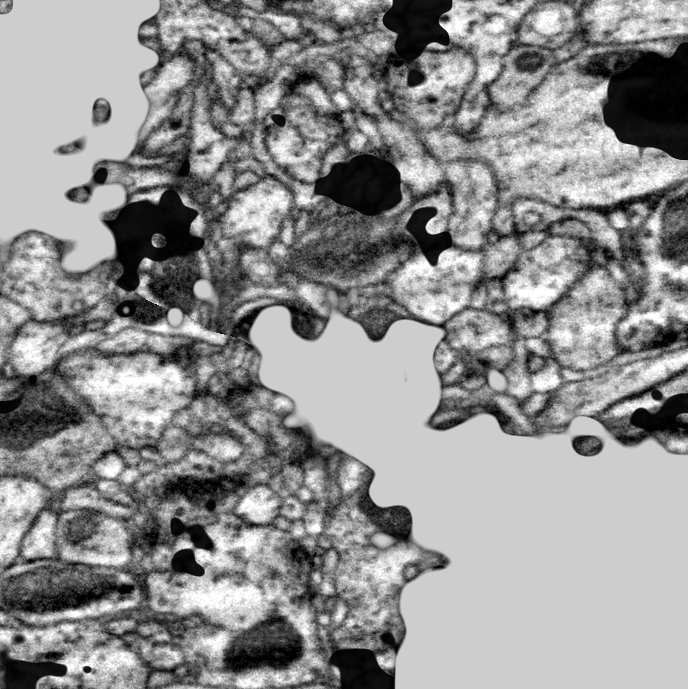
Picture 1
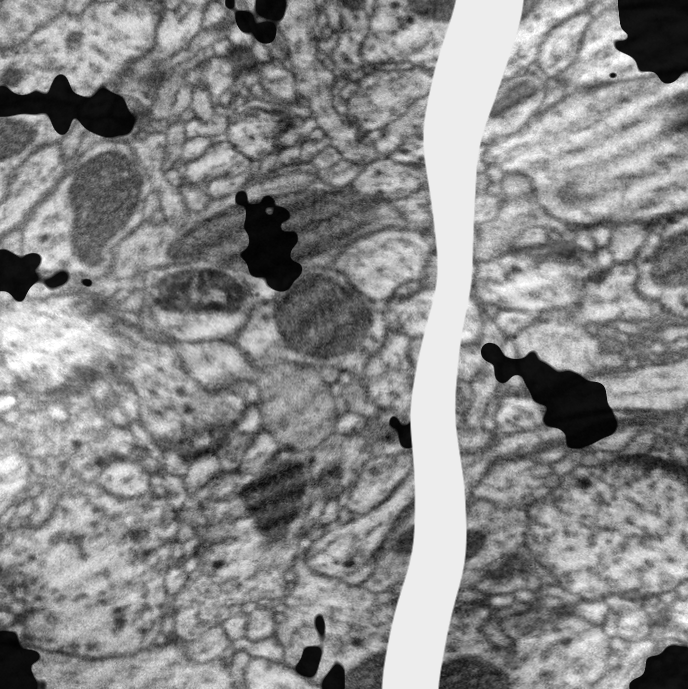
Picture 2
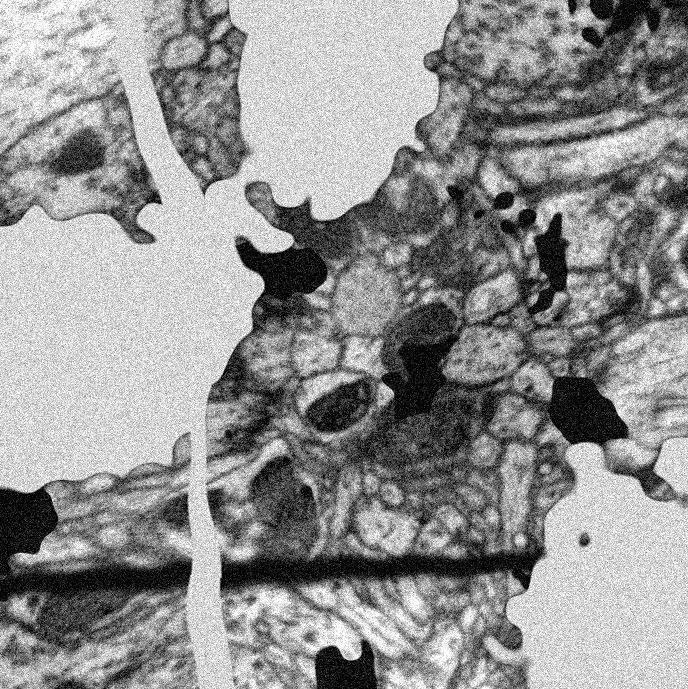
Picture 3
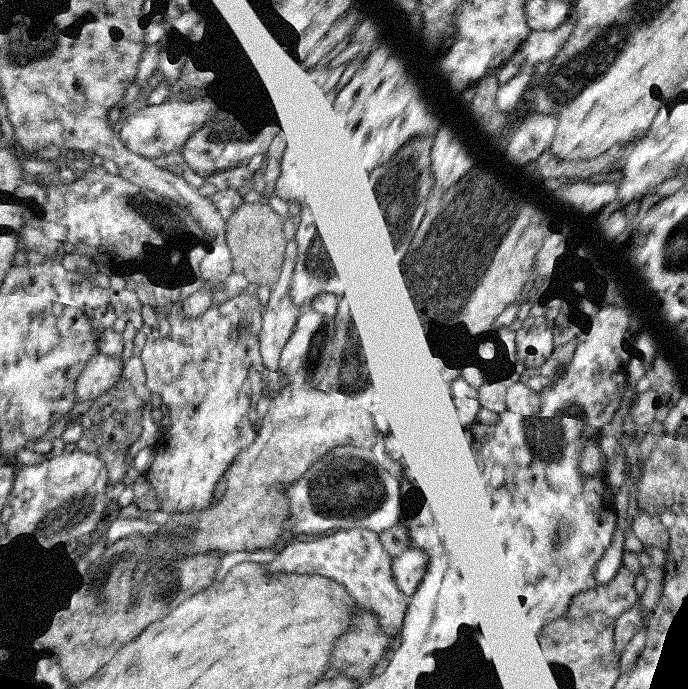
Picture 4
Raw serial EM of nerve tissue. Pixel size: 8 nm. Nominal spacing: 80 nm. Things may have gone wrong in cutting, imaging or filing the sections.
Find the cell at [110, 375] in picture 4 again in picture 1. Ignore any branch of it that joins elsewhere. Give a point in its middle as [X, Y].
[261, 506]

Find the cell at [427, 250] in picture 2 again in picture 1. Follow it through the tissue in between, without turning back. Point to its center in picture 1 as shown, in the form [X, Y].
[437, 285]

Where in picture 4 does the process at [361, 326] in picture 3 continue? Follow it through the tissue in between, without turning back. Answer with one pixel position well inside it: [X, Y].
[254, 236]

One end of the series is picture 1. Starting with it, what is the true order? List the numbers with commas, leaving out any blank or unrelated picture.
1, 3, 2, 4

